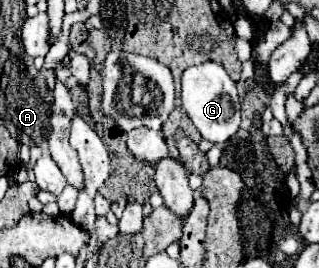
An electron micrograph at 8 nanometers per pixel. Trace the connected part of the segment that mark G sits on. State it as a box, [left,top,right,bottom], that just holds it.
[181,63,241,143]

